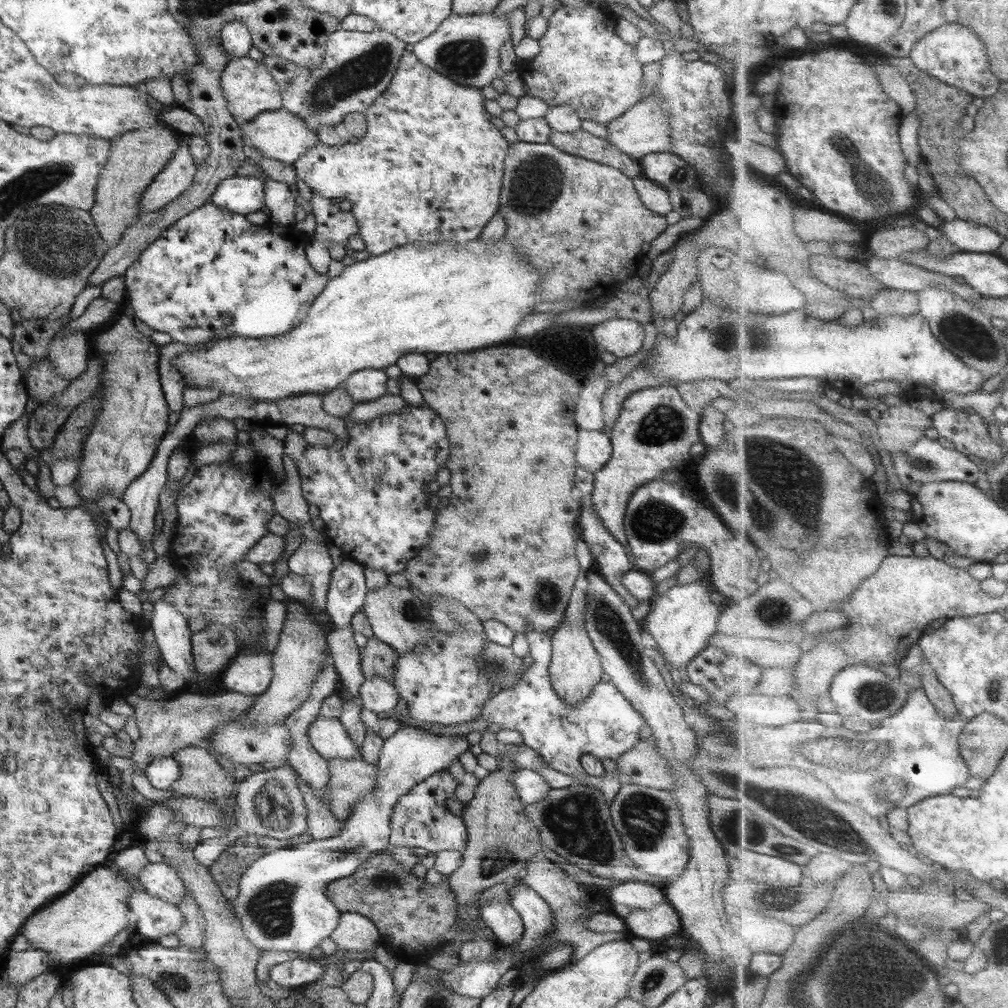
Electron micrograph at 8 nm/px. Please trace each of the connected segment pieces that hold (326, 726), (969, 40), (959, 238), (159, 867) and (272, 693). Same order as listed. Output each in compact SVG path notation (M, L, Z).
M338 718L316 719L306 734L314 750L326 760L351 760L361 756L359 746L352 741Z
M958 21L948 23L928 33L926 37L917 42L911 57L922 71L928 71L952 86L967 90L980 101L1000 92L1003 80L998 74L994 74L994 64L990 58L989 47L976 30Z
M960 218L944 222L940 230L960 251L998 254L1006 242L994 228Z
M148 861L138 876L140 876L139 882L144 886L146 892L176 906L186 895L185 886L178 871L166 862L151 863Z
M287 598L285 605L284 626L279 634L276 650L272 653L273 678L269 688L257 695L252 707L242 715L243 718L239 720L242 727L284 723L307 700L322 661L326 661L326 655L330 655L326 636L322 636L322 632L318 630L314 614L310 614L304 603L295 599Z

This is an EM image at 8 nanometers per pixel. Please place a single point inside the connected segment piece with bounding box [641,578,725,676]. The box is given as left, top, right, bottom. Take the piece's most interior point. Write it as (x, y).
(682, 620)

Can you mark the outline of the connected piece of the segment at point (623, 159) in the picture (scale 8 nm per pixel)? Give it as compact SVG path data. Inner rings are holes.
M580 129L574 132L558 132L553 130L550 133L550 143L568 154L578 155L580 158L590 159L621 170L622 174L626 174L628 178L644 176L639 160L626 156L608 140L598 138L588 131Z

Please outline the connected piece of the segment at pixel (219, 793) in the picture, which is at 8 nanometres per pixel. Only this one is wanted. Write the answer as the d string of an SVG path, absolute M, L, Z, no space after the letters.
M196 746L180 748L171 755L180 765L180 775L170 792L203 801L219 802L222 797L236 796L236 784L206 749Z

